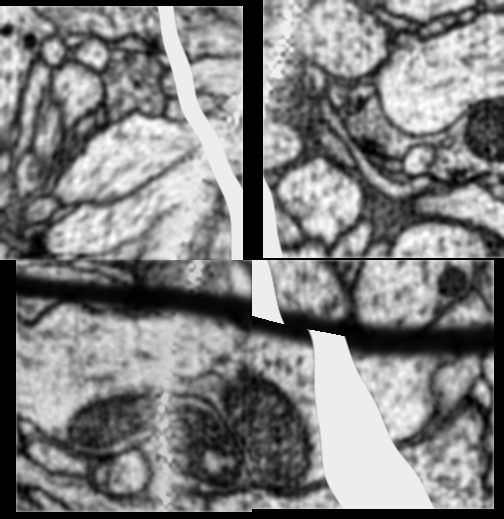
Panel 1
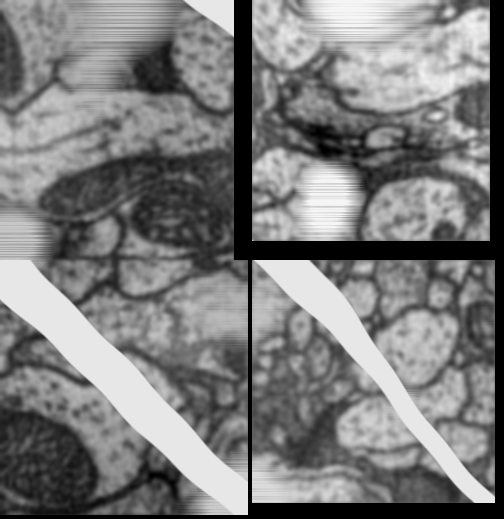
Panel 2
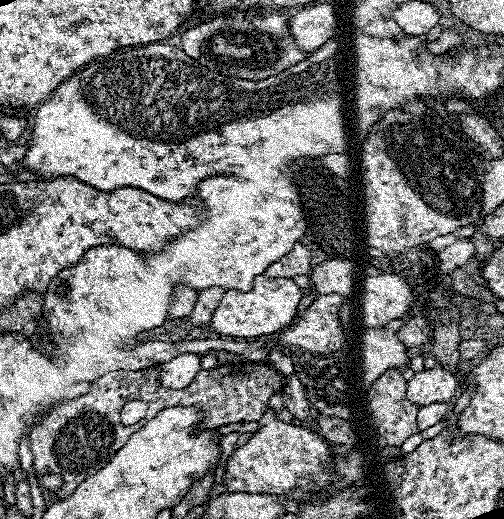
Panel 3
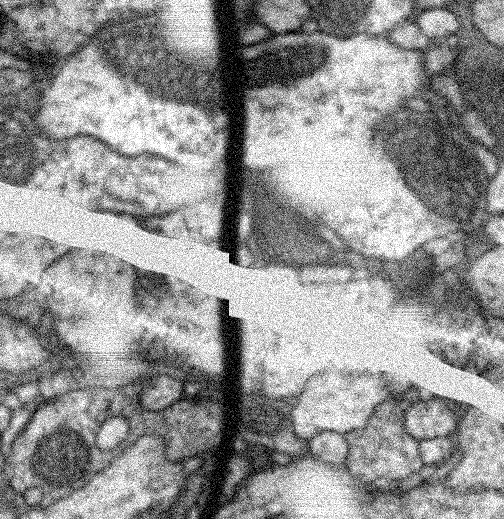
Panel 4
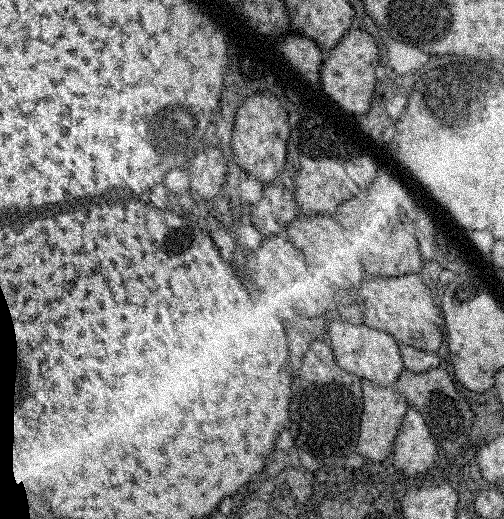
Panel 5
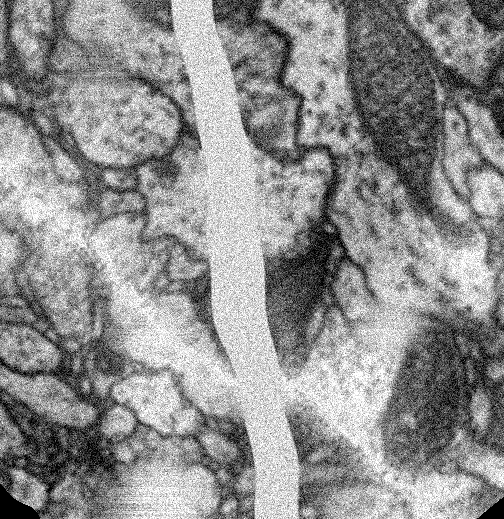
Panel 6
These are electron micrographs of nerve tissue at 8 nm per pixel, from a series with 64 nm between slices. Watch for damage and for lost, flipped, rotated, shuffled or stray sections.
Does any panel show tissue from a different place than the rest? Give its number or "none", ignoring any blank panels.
5

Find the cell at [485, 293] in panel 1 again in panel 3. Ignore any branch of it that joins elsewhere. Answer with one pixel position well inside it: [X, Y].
[23, 315]

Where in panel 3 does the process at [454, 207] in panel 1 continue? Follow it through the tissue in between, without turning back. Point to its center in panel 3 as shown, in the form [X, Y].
[8, 362]

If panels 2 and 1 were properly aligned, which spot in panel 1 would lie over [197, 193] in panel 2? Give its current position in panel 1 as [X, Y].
[214, 421]

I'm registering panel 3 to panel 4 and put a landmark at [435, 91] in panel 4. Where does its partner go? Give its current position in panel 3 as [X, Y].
[421, 87]

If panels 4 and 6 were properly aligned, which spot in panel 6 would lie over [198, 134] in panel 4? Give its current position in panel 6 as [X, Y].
[337, 121]

